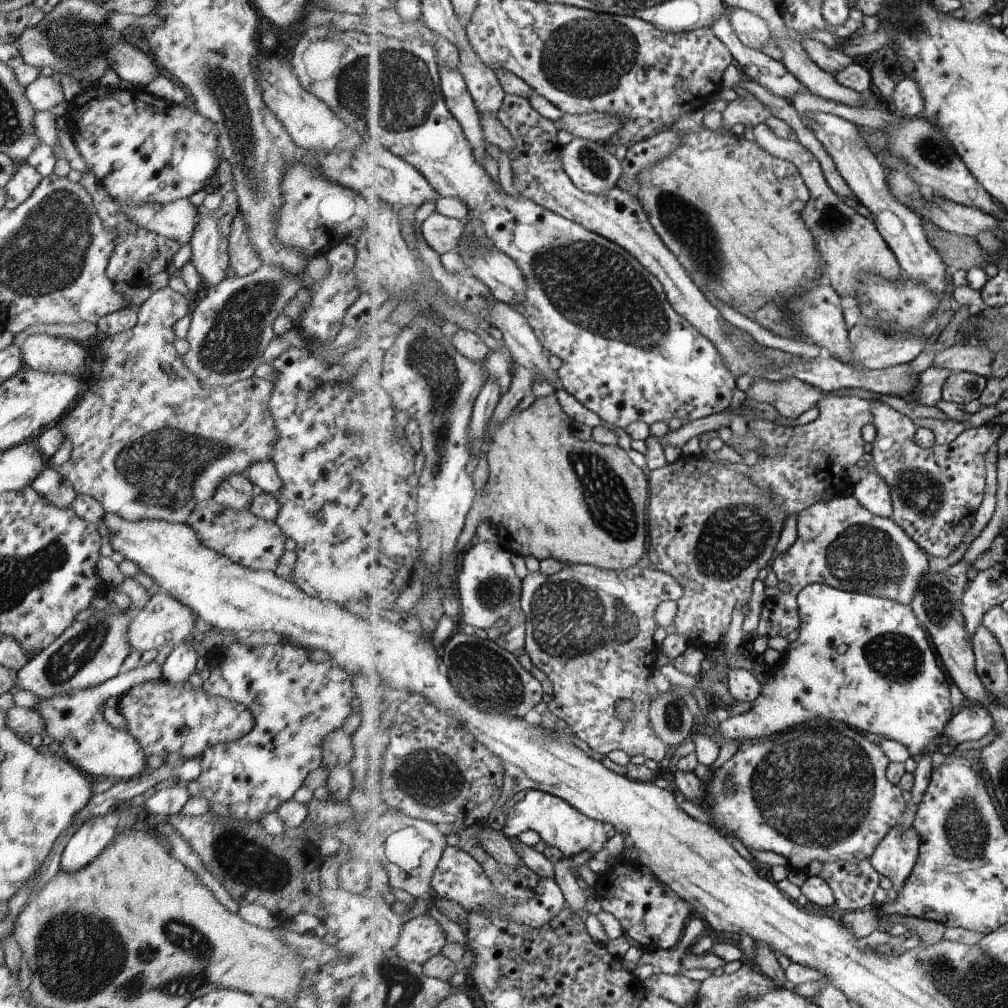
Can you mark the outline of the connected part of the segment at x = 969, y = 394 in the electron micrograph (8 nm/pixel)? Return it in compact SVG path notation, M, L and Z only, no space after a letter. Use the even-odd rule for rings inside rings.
M969 371L953 373L943 387L942 398L964 405L973 399L981 398L985 388L987 388L987 377Z

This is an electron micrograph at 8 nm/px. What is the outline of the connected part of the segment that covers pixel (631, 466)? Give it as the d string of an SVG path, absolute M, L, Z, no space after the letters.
M555 393L547 397L539 397L529 407L519 412L512 412L500 425L490 430L490 444L486 444L485 454L489 468L489 478L485 486L480 489L480 493L475 494L473 498L473 512L467 512L467 520L465 520L465 532L461 536L461 548L465 548L465 544L476 541L478 526L483 520L491 521L508 542L510 550L521 556L533 556L538 561L545 558L554 558L559 562L563 562L565 568L567 565L584 564L587 566L599 567L600 569L629 569L637 564L643 554L647 552L647 502L650 502L651 488L650 480L647 480L647 474L635 465L631 460L629 453L625 452L621 446L603 445L595 442L593 439L588 441L579 440L574 436L575 422L569 418Z

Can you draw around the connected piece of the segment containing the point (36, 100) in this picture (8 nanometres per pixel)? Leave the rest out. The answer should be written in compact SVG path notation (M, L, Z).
M39 75L32 83L24 86L24 96L32 106L33 111L44 111L57 106L63 101L61 86L53 75Z

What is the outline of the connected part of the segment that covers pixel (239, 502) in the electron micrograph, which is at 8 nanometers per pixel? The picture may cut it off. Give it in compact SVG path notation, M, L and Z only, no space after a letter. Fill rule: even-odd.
M244 473L229 475L214 488L212 499L223 507L242 511L250 507L255 486Z

